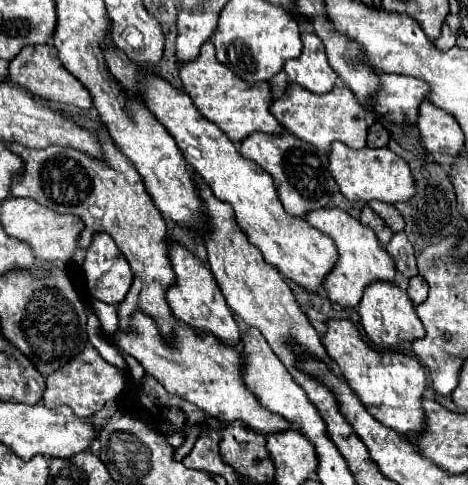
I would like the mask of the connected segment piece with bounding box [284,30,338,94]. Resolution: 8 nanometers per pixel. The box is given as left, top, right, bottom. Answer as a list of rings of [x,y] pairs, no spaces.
[[[302,32],[302,54],[294,60],[288,60],[284,64],[284,72],[288,78],[302,88],[314,92],[314,94],[324,94],[334,88],[336,82],[336,72],[330,68],[328,58],[324,54],[324,44],[314,32]]]

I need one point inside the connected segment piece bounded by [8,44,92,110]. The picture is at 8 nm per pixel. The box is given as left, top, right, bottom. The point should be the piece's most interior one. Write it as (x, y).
(37, 69)

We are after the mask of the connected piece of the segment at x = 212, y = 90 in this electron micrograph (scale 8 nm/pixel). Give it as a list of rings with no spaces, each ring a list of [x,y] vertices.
[[[206,42],[200,48],[200,54],[196,60],[180,64],[178,76],[182,80],[186,94],[192,98],[200,114],[210,122],[214,122],[234,144],[238,144],[242,138],[246,138],[252,132],[268,132],[268,134],[284,132],[278,120],[268,110],[272,104],[268,82],[258,86],[258,84],[248,84],[240,80],[236,74],[232,74],[226,66],[222,66],[216,60],[212,42]]]

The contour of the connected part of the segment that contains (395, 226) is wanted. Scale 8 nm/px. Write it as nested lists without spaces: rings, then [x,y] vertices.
[[[368,202],[368,206],[380,214],[380,218],[384,218],[384,222],[390,226],[392,232],[400,232],[404,230],[404,220],[400,216],[400,212],[392,206],[392,204],[384,204],[384,202]]]

